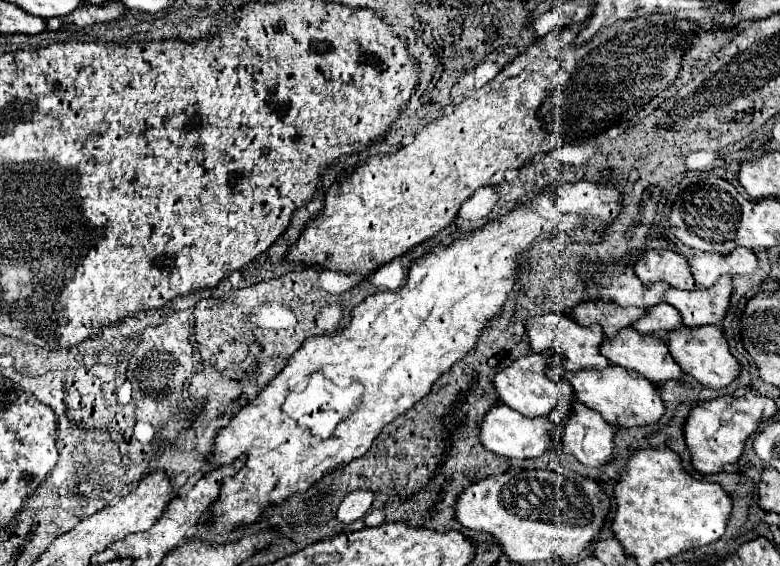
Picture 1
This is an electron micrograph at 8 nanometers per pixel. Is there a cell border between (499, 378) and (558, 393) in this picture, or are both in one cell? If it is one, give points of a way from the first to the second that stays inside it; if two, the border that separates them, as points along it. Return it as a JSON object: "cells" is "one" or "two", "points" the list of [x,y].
{"cells":"one","points":[[507,391],[547,385]]}

